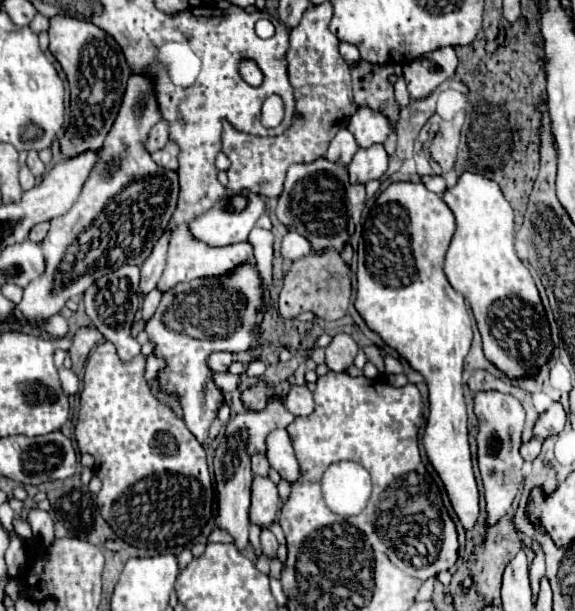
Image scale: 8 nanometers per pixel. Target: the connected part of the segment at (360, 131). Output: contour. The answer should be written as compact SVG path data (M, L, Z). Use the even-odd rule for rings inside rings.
M359 107L351 115L347 129L353 133L361 149L369 149L375 143L385 143L385 139L391 133L389 121L379 111L373 111L367 107Z

